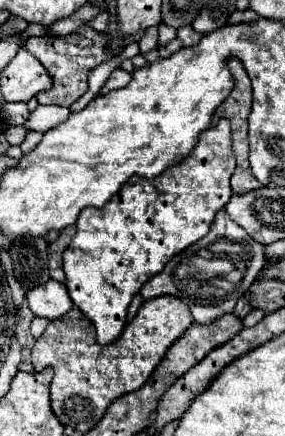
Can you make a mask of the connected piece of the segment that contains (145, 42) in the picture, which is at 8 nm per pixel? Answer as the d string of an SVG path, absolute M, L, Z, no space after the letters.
M153 26L146 29L145 35L139 41L140 53L146 54L154 49L157 49L159 46L158 42L158 27Z

